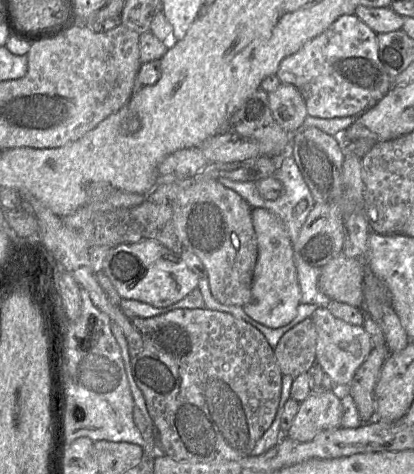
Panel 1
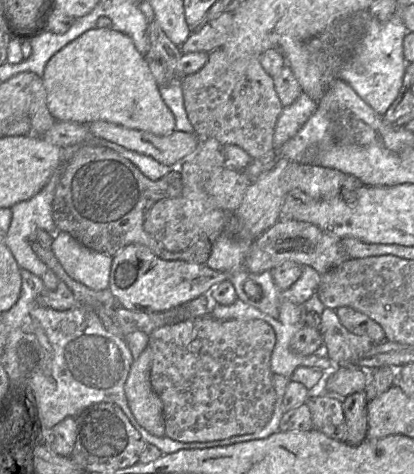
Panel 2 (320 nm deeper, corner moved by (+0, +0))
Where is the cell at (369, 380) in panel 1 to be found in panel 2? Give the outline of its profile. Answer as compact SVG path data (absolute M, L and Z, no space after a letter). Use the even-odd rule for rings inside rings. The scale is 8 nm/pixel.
M365 390L342 399L346 423L345 442L358 445L367 438L367 397Z

